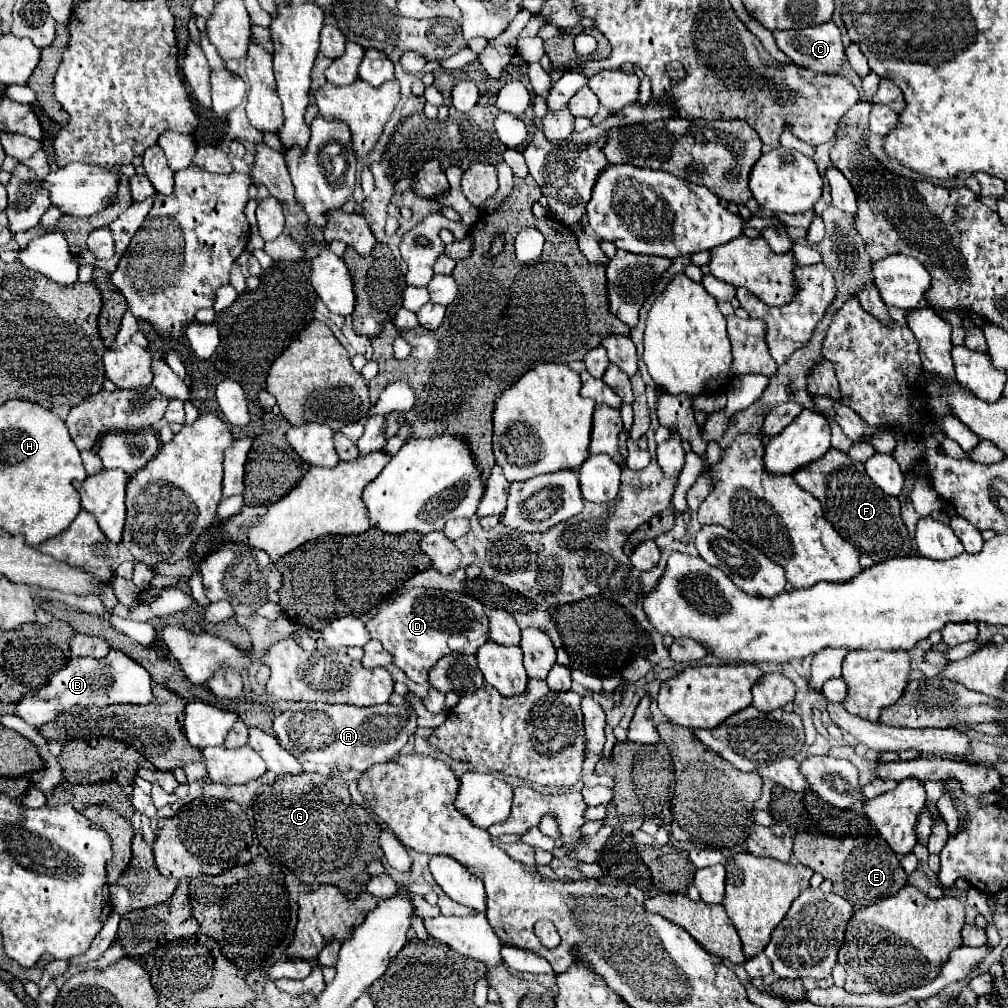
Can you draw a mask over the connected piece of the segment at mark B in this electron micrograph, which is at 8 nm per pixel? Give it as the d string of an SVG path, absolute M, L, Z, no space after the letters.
M109 650L99 662L95 658L71 658L59 672L51 676L45 688L23 696L17 704L17 716L31 726L41 726L59 712L69 712L73 706L107 706L107 704L147 704L151 702L151 676L135 660L119 650Z

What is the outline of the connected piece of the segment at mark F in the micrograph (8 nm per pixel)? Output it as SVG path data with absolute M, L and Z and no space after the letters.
M831 448L823 458L811 462L811 466L795 470L793 478L821 502L825 518L859 554L867 554L873 562L885 562L913 552L907 528L899 516L899 500L895 496L885 496L875 484L871 484L863 464L851 460L847 452Z

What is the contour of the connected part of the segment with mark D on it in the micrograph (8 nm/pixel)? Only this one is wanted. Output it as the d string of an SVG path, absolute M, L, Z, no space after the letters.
M411 588L399 594L391 604L387 604L383 610L379 610L367 624L367 632L371 638L377 638L383 648L391 654L393 664L401 668L409 680L417 684L425 684L431 666L447 656L449 652L459 652L459 654L477 654L479 646L483 646L489 640L489 618L483 602L473 598L469 592L445 592L445 590L435 590L435 588Z

